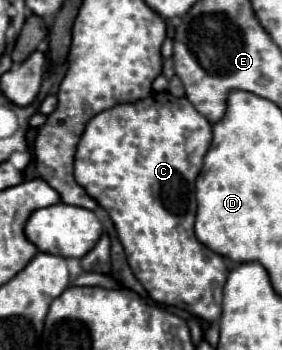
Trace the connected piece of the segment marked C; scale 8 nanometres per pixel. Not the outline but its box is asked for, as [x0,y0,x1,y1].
[74,91,228,323]

